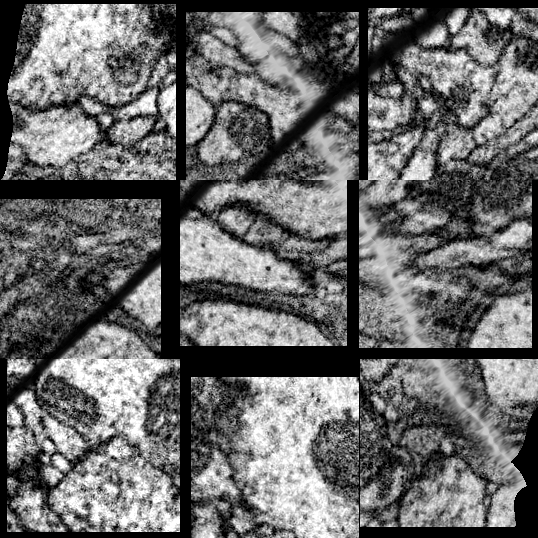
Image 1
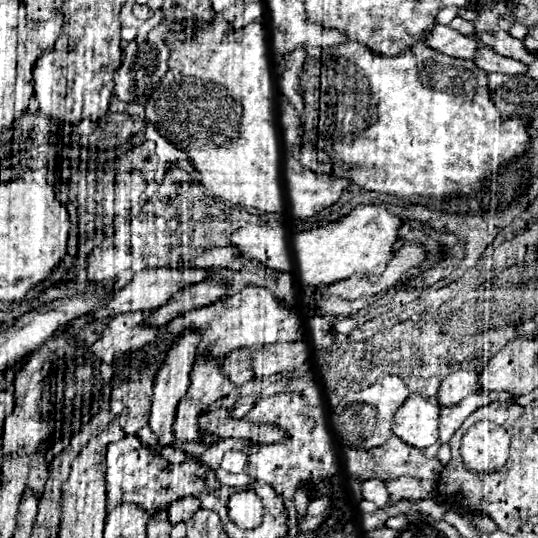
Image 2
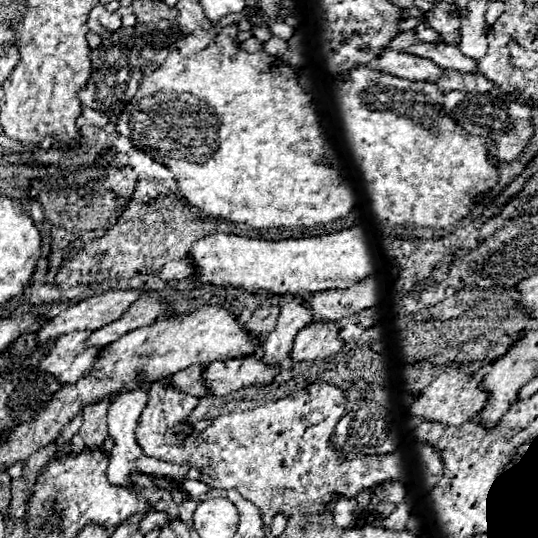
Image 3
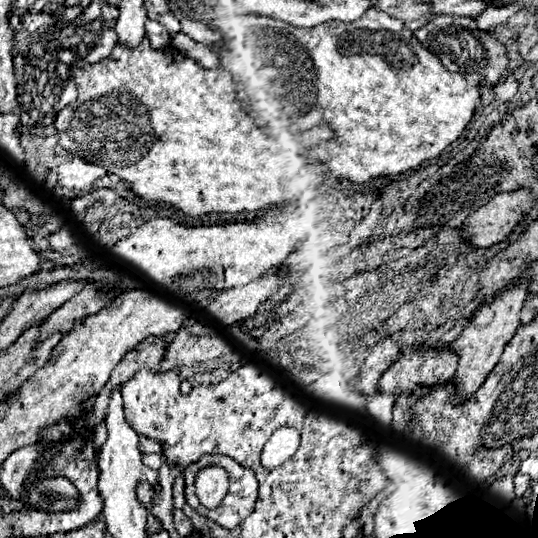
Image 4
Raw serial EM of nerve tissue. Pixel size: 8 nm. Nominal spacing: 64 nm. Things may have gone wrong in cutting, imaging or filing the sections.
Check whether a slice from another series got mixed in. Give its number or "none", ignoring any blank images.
none

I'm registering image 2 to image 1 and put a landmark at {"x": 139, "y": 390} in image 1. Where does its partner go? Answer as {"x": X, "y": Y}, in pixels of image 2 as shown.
{"x": 374, "y": 102}

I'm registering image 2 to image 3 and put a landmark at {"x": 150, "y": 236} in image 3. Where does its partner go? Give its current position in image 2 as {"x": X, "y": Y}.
{"x": 181, "y": 228}

